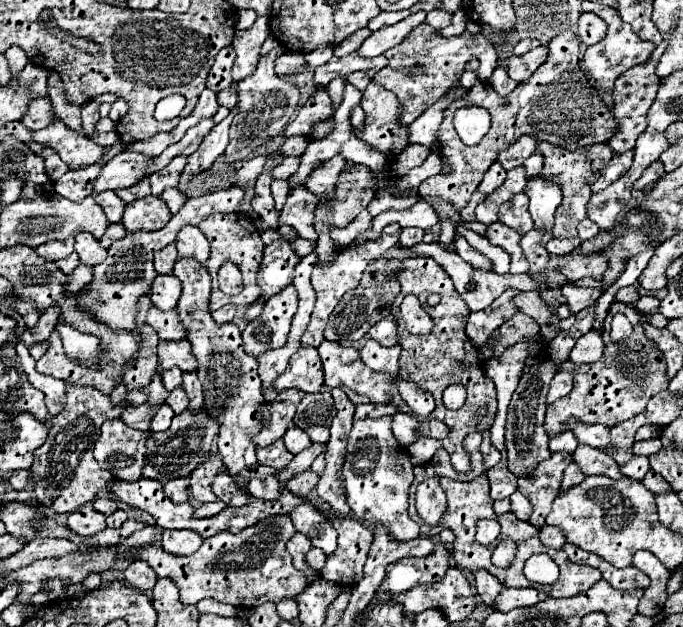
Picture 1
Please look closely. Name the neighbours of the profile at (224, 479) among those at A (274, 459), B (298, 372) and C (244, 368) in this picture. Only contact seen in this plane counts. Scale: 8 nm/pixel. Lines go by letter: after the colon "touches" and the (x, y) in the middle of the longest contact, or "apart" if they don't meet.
A: apart
B: apart
C: touches (236, 481)

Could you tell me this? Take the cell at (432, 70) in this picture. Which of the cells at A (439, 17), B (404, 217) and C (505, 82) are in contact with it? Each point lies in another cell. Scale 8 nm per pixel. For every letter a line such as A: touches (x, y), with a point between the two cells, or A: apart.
A: touches (431, 25)
B: apart
C: touches (492, 72)

